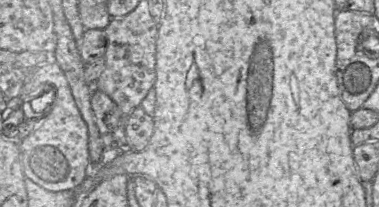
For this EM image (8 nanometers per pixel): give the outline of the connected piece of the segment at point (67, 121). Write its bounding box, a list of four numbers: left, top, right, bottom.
[19,60,93,191]

